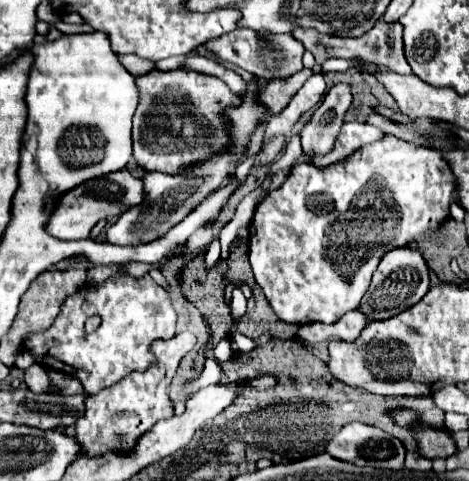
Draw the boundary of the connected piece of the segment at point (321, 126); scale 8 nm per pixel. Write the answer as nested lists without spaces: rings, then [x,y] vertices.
[[[335,84],[317,108],[317,118],[311,118],[301,128],[301,148],[307,158],[327,156],[345,122],[345,114],[351,108],[351,90],[347,84]]]

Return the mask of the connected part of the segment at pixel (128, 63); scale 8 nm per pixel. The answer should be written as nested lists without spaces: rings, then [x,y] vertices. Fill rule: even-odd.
[[[119,56],[119,62],[121,62],[133,76],[145,74],[147,70],[153,70],[153,68],[155,68],[155,62],[143,60],[143,58],[139,58],[139,56]]]

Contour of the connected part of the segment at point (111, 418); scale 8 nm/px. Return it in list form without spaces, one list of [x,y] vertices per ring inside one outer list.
[[[181,332],[171,340],[155,340],[151,344],[151,354],[155,362],[145,372],[131,372],[119,384],[103,388],[103,392],[85,398],[85,412],[75,424],[75,440],[89,458],[101,458],[107,452],[131,454],[139,438],[149,432],[159,420],[171,418],[173,400],[169,398],[169,384],[179,366],[179,360],[195,346],[195,336],[191,332]]]

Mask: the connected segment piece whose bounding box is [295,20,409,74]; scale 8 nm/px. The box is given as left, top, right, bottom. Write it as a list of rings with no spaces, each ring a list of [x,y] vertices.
[[[379,20],[367,34],[359,38],[339,38],[339,36],[319,34],[317,30],[307,30],[307,28],[295,30],[295,38],[301,40],[305,50],[309,50],[319,64],[323,64],[327,58],[345,58],[345,60],[357,60],[363,64],[373,64],[381,70],[387,68],[399,74],[409,72],[409,64],[405,62],[405,54],[403,54],[403,24],[401,22]]]

